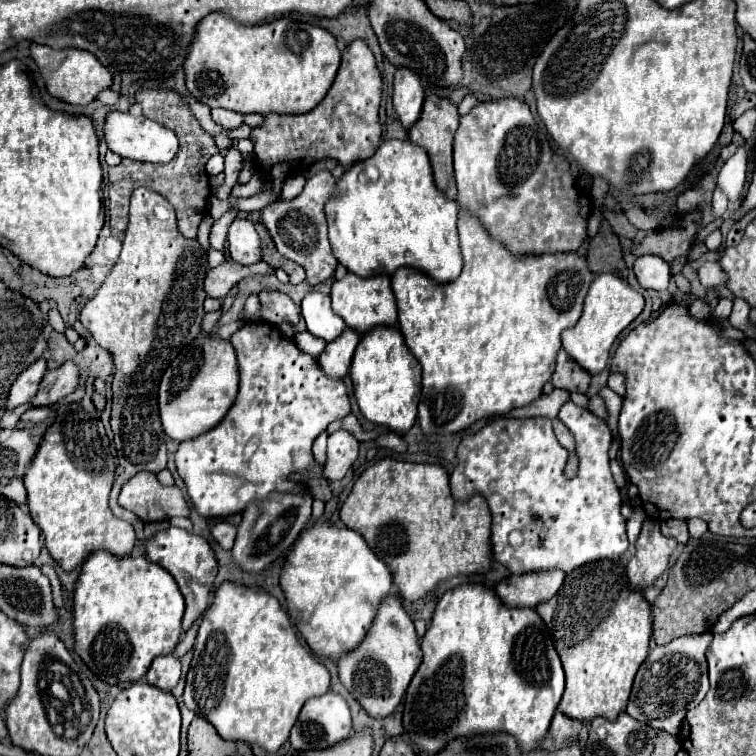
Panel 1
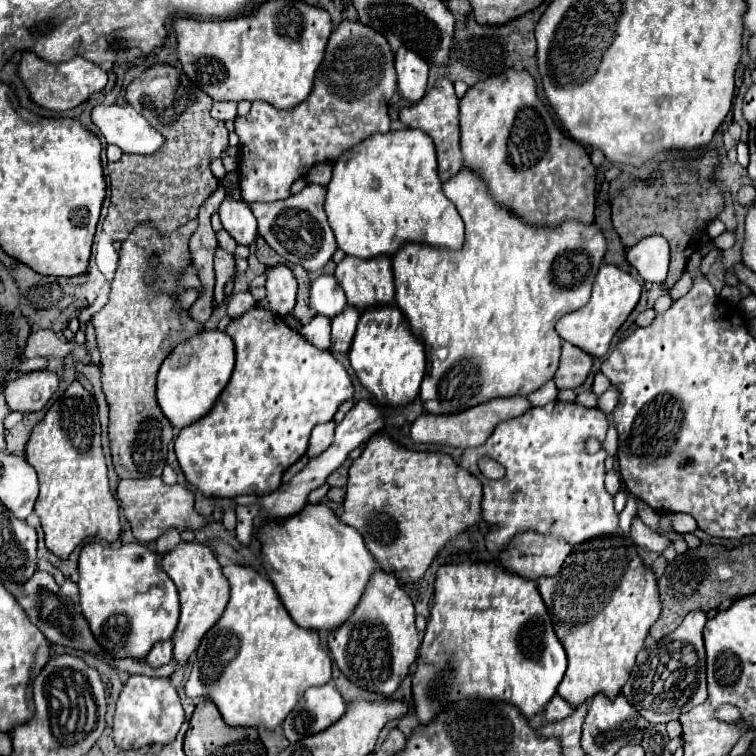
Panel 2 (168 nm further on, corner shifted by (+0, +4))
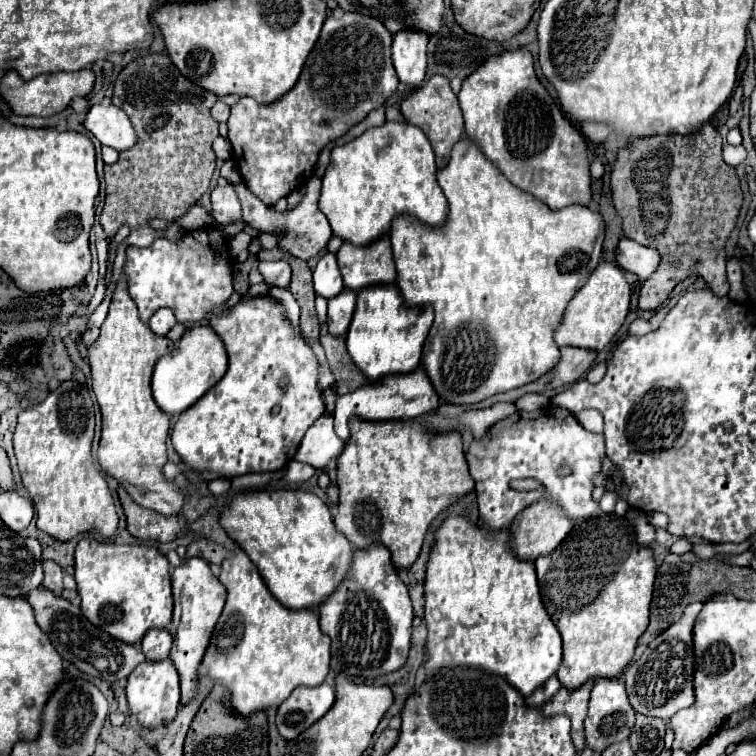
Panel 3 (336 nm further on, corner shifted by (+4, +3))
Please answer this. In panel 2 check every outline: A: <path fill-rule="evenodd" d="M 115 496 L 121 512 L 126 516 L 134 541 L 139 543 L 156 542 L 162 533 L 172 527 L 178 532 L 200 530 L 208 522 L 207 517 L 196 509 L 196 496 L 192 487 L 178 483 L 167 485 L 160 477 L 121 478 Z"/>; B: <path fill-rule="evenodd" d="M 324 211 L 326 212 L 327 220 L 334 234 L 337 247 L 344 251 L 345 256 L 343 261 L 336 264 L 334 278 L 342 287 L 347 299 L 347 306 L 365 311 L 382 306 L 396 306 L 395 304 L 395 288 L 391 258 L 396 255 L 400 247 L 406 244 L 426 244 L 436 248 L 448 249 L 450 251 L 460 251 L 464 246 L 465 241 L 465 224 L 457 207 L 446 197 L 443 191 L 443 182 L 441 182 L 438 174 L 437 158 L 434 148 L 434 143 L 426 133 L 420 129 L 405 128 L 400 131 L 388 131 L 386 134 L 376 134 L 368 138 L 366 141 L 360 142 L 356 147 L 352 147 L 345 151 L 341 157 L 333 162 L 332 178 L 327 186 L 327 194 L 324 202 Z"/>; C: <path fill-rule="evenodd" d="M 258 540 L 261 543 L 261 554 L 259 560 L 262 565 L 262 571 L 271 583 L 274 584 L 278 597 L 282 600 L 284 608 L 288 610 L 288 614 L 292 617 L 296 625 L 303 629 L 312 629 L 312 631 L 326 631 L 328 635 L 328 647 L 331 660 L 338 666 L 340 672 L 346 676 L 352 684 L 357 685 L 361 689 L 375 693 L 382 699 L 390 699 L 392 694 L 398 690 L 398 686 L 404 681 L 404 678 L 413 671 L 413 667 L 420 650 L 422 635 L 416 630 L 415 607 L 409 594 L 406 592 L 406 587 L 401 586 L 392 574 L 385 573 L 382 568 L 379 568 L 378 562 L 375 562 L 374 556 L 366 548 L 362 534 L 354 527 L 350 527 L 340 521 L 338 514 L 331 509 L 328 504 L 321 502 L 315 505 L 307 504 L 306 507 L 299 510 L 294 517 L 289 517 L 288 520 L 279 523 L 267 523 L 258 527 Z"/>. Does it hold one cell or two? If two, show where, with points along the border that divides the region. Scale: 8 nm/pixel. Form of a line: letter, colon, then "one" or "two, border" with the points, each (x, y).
A: one
B: two, border (345, 255), (349, 254), (359, 258), (373, 258), (384, 255), (390, 258)
C: two, border (379, 568), (369, 578), (357, 605), (349, 617), (339, 627), (329, 633)

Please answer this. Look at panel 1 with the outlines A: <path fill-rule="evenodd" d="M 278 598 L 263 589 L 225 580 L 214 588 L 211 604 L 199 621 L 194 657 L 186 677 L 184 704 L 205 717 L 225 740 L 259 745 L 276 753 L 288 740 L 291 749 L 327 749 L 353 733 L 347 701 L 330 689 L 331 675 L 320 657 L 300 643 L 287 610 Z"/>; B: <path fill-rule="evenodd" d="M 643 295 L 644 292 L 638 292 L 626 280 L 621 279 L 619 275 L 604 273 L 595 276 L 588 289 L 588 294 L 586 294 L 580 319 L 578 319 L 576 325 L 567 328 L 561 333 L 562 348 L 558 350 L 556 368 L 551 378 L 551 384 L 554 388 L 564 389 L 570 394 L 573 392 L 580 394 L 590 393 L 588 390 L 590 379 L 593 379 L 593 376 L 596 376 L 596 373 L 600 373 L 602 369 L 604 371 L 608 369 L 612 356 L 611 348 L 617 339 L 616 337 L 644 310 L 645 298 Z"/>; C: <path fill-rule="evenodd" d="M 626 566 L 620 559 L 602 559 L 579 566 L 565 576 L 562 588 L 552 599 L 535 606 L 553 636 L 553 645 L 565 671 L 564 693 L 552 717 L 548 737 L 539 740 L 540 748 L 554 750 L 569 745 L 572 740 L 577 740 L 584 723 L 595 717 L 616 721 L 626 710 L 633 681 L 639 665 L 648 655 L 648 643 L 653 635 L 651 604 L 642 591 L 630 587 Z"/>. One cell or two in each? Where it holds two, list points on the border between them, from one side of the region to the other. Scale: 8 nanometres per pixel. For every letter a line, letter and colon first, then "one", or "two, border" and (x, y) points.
A: two, border (327, 692), (311, 696), (303, 703), (289, 731), (289, 739)
B: two, border (562, 348), (578, 362), (593, 375)
C: two, border (557, 712), (563, 712), (583, 723)

